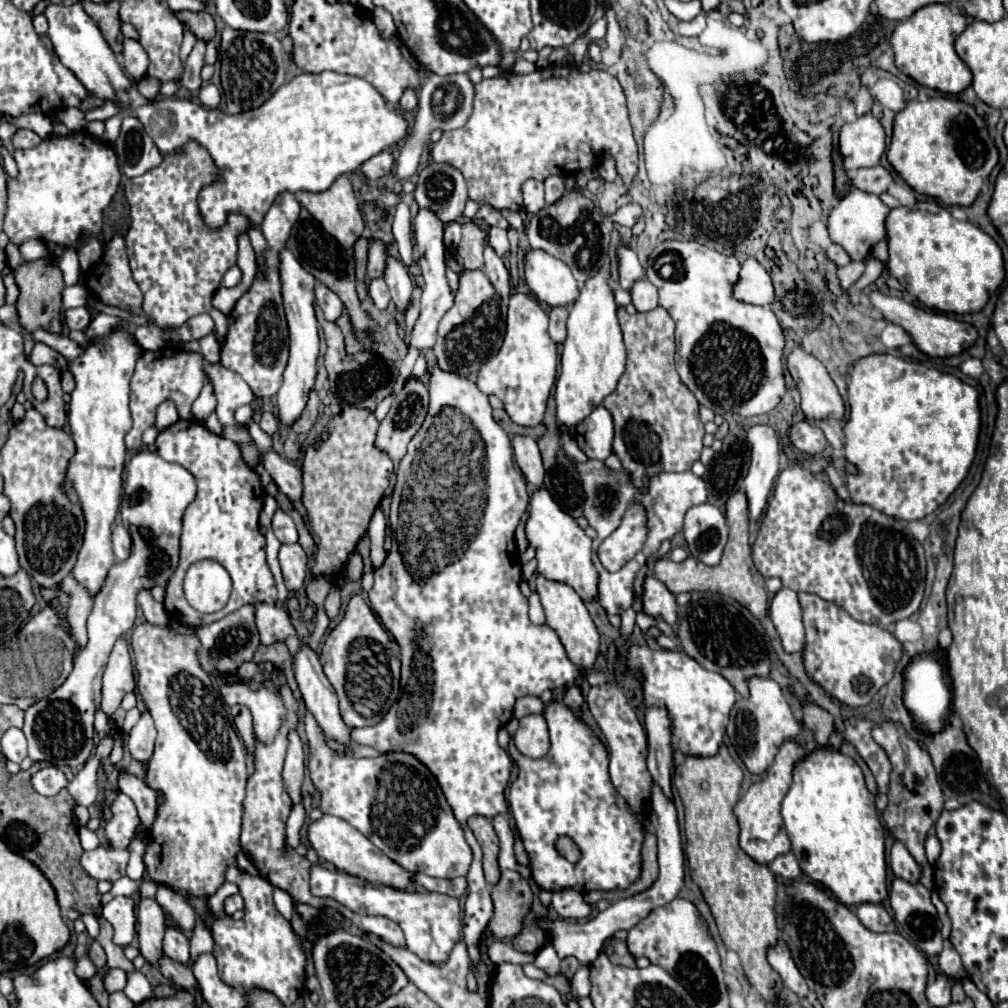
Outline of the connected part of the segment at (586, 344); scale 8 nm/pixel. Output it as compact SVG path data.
M602 268L592 280L586 282L578 300L572 304L568 318L568 336L560 358L560 376L556 380L556 418L568 430L574 428L596 408L602 400L614 392L618 378L624 372L626 350L622 332L616 320L616 302L612 288L608 286L610 272Z

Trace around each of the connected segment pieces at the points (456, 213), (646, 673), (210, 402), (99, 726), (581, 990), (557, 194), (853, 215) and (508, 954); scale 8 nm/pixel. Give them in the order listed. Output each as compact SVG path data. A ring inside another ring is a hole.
M428 164L420 174L414 190L418 208L432 210L440 222L446 226L454 224L462 212L464 204L468 200L466 182L456 172L456 168L448 164Z
M634 644L626 650L624 664L630 672L638 672L642 676L644 706L664 708L668 712L674 766L680 766L688 756L716 756L726 732L728 714L736 702L736 690L732 684L720 674L708 672L680 650L650 650L648 646Z
M206 378L206 384L198 396L198 400L192 404L192 414L198 420L206 420L216 408L216 396L214 396L214 388L210 384L210 380Z
M98 708L98 710L96 710L96 720L94 720L94 726L96 726L96 730L98 730L100 738L108 736L108 732L110 732L110 728L112 728L112 724L110 724L110 716L106 716L106 714L102 712L102 708Z
M582 964L574 978L570 980L570 988L572 988L572 994L576 996L588 996L590 994L590 988L592 988L592 982L590 982L590 966L588 964Z
M550 176L548 180L544 180L544 186L546 186L546 204L554 204L566 194L564 180L560 176Z
M850 190L836 208L832 208L830 216L828 216L828 234L830 240L840 244L846 254L850 256L850 260L864 260L872 246L878 244L880 240L884 240L884 216L888 216L890 208L886 204L880 202L880 198L876 194L868 194L868 192L860 192L860 190Z
M496 940L488 946L488 958L494 964L504 964L504 962L514 962L514 964L528 964L534 962L534 954L526 954L526 952L518 952L512 946Z

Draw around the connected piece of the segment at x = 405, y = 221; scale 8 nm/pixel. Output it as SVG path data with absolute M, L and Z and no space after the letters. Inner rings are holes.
M404 202L398 204L396 208L396 216L394 216L394 226L392 226L394 238L398 242L398 250L402 256L404 264L410 264L412 258L412 246L410 246L410 234L412 234L412 218L410 218L410 210Z

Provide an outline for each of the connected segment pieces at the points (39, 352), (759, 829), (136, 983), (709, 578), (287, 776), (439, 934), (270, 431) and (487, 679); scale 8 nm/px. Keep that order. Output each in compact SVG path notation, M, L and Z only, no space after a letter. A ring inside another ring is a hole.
M36 342L36 346L34 346L34 350L32 350L32 354L30 354L30 362L32 362L34 366L50 364L50 366L54 366L58 372L66 372L66 370L68 370L66 358L64 358L60 352L56 352L56 350L52 350L50 346L40 344L40 342Z
M786 740L776 758L774 764L768 768L766 776L752 784L750 790L738 800L734 806L734 814L740 824L740 848L758 864L770 864L776 856L786 854L790 850L790 838L782 826L782 816L780 816L780 802L786 796L790 782L792 782L792 766L806 754L806 750L796 742L796 740Z
M136 970L132 974L128 974L128 984L124 988L124 994L134 1002L134 1004L142 1004L144 1000L152 998L152 986L150 982Z
M734 492L728 502L726 502L726 520L730 524L730 540L728 546L724 548L720 564L718 566L706 566L700 564L696 558L686 558L684 562L676 564L670 558L662 558L654 566L654 576L666 584L666 588L672 594L680 592L718 592L724 596L734 598L740 602L744 608L752 612L754 618L762 620L768 616L768 596L764 590L764 578L756 570L750 554L750 544L748 544L748 502L744 492Z
M290 732L288 740L290 740L290 746L288 746L288 754L286 754L282 780L284 780L284 790L288 792L292 804L300 804L300 800L302 800L300 788L302 788L302 782L304 782L302 740L300 740L300 736L296 732Z
M312 866L310 874L310 888L314 896L320 898L334 898L342 906L350 908L358 914L372 914L372 916L386 916L392 922L396 922L404 936L406 936L406 948L414 952L420 960L440 964L448 960L448 954L456 940L462 936L462 920L460 920L460 906L458 898L438 894L438 892L408 892L408 890L396 890L390 886L376 888L374 884L366 880L352 880L346 872L330 872L322 866Z
M262 412L260 428L262 428L268 436L274 436L274 434L278 432L278 420L272 416L272 412Z
M436 364L430 368L428 392L430 392L428 416L426 416L422 428L410 440L408 452L406 452L406 456L402 458L402 462L400 462L400 466L396 470L396 484L394 484L394 490L392 490L392 506L390 506L390 516L388 516L390 530L392 530L392 548L390 548L384 564L380 568L376 568L376 572L374 572L374 586L370 590L370 604L372 604L374 612L378 614L380 622L394 636L394 640L398 642L398 646L402 650L402 654L400 654L400 662L402 662L402 688L400 688L398 700L392 704L392 708L380 720L380 724L366 726L366 728L352 728L350 738L352 738L354 744L372 746L378 752L402 750L402 752L414 754L436 776L436 780L440 782L440 788L442 788L448 804L452 806L456 818L464 826L466 840L468 840L468 844L470 844L470 848L474 852L474 860L472 860L470 872L466 876L466 880L468 880L468 896L466 896L466 908L464 908L464 942L468 946L468 952L472 956L472 962L478 966L478 970L476 970L478 994L488 1000L488 982L490 982L490 976L486 972L484 962L480 960L478 948L480 948L482 932L484 932L488 920L492 918L492 900L490 900L490 892L486 888L486 880L484 880L484 872L482 872L482 850L474 842L474 836L470 834L470 830L466 828L466 820L470 816L474 816L474 814L480 814L480 810L485 810L485 816L491 818L498 814L506 813L508 810L508 804L504 794L508 786L508 780L510 780L512 760L510 760L508 752L498 746L496 734L512 718L514 702L520 696L540 696L544 690L562 688L566 684L570 686L570 684L574 684L574 680L580 674L580 670L578 670L576 664L570 662L570 658L566 656L566 650L564 650L558 634L550 626L546 626L546 624L544 626L534 626L528 620L528 600L520 594L520 588L518 588L520 586L520 580L522 580L522 570L520 570L520 558L518 558L516 542L514 542L514 530L516 530L516 526L518 526L518 522L520 522L520 518L522 518L522 514L526 512L526 506L528 506L528 488L526 488L524 474L514 464L514 450L512 450L512 444L510 444L508 434L492 418L492 406L488 402L488 396L484 392L480 392L478 386L476 386L476 382L472 382L470 378L460 376L456 372L440 370Z

